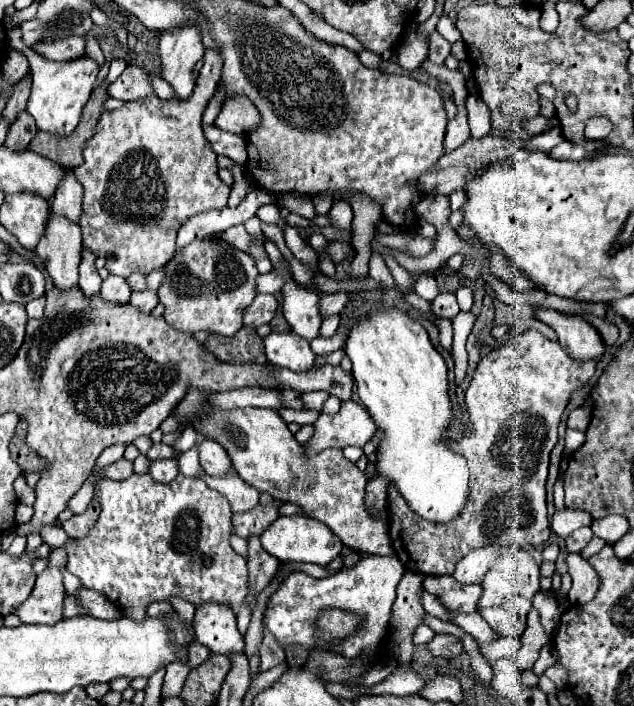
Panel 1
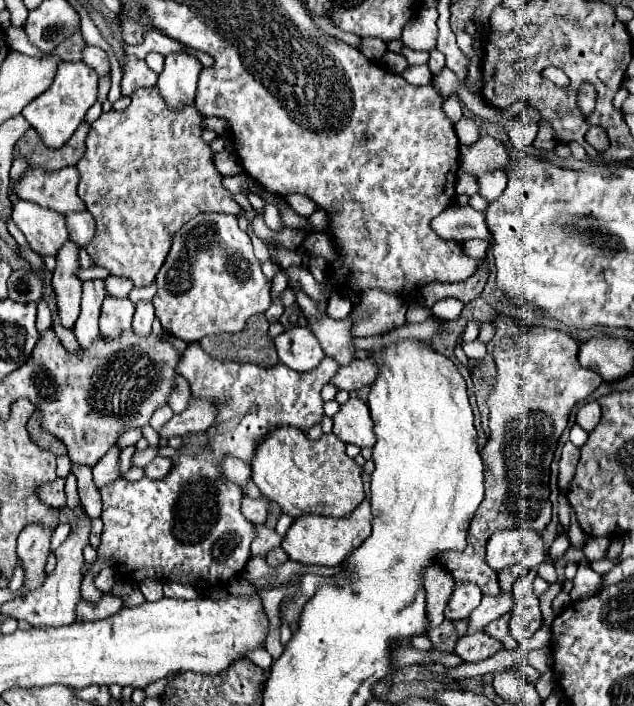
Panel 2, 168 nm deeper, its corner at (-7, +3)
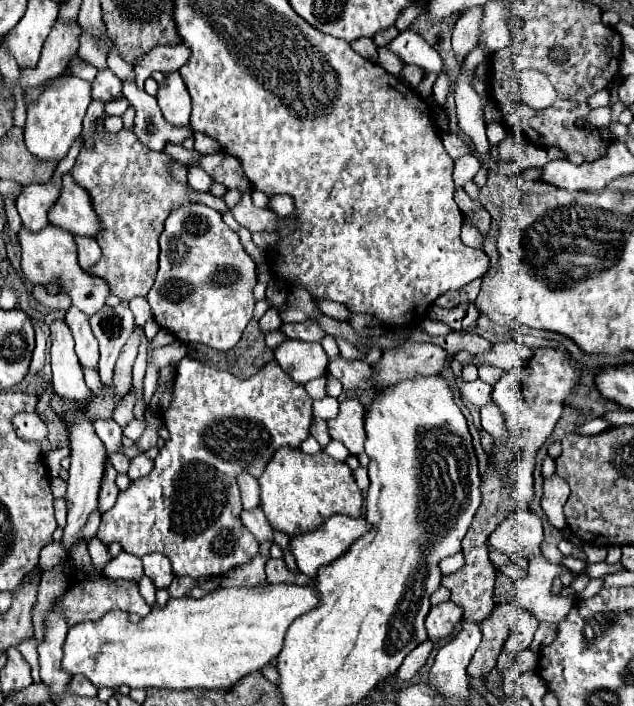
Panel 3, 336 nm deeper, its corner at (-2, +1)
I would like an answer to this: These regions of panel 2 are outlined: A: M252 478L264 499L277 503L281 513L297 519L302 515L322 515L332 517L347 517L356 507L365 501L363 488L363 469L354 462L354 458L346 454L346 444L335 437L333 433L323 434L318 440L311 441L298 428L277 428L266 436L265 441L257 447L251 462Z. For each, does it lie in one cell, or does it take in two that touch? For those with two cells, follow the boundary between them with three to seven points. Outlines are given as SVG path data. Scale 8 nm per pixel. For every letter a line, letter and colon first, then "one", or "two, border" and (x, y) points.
A: one

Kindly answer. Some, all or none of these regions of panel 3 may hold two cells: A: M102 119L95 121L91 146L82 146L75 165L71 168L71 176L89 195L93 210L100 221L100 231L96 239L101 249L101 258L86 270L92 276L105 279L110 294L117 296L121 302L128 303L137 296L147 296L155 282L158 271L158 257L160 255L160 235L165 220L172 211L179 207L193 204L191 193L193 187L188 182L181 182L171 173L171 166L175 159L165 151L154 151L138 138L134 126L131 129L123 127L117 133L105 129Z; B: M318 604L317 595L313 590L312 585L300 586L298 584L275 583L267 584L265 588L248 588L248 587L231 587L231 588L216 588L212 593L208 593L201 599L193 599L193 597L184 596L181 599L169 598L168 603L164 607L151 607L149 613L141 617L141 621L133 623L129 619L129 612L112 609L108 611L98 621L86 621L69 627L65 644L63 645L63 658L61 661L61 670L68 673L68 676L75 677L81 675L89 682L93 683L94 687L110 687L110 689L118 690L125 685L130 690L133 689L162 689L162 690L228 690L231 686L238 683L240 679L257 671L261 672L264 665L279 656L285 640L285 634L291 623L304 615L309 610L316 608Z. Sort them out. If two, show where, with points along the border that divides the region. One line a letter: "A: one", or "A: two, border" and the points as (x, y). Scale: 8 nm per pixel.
A: one
B: one

